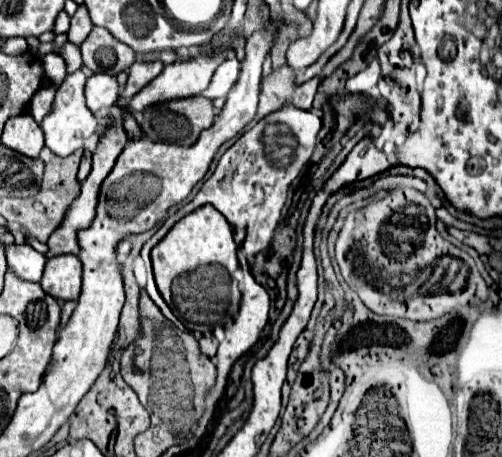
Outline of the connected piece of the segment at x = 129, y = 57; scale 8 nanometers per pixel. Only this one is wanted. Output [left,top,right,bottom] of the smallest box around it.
[80,26,134,76]

